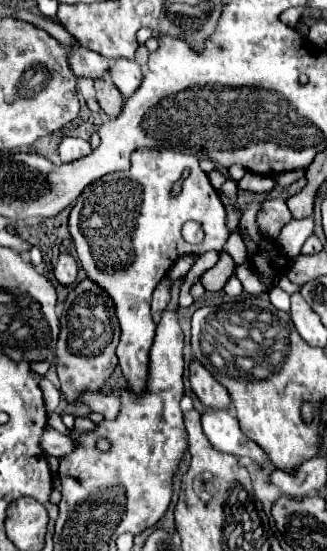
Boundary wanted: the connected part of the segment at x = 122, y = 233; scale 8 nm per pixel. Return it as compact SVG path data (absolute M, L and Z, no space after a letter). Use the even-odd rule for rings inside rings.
M144 148L136 150L132 154L132 166L126 172L112 172L96 182L92 182L76 200L70 220L68 220L68 230L72 234L78 260L82 262L82 268L86 274L98 282L114 300L116 304L116 314L120 320L122 336L118 344L118 360L122 374L126 378L126 386L132 394L142 394L146 390L148 382L148 362L150 362L150 348L154 342L154 322L150 316L150 302L152 302L152 292L156 290L158 282L166 276L166 272L172 268L172 264L184 256L184 254L206 254L210 250L222 250L230 232L226 226L226 208L218 196L216 188L210 184L208 176L200 170L198 158L189 152L180 152L176 148ZM184 170L190 170L190 174L184 178ZM184 178L184 180L182 180ZM182 180L182 190L178 194L172 194L174 184ZM188 220L198 220L204 228L204 242L200 246L190 246L184 242L180 230L182 224Z

